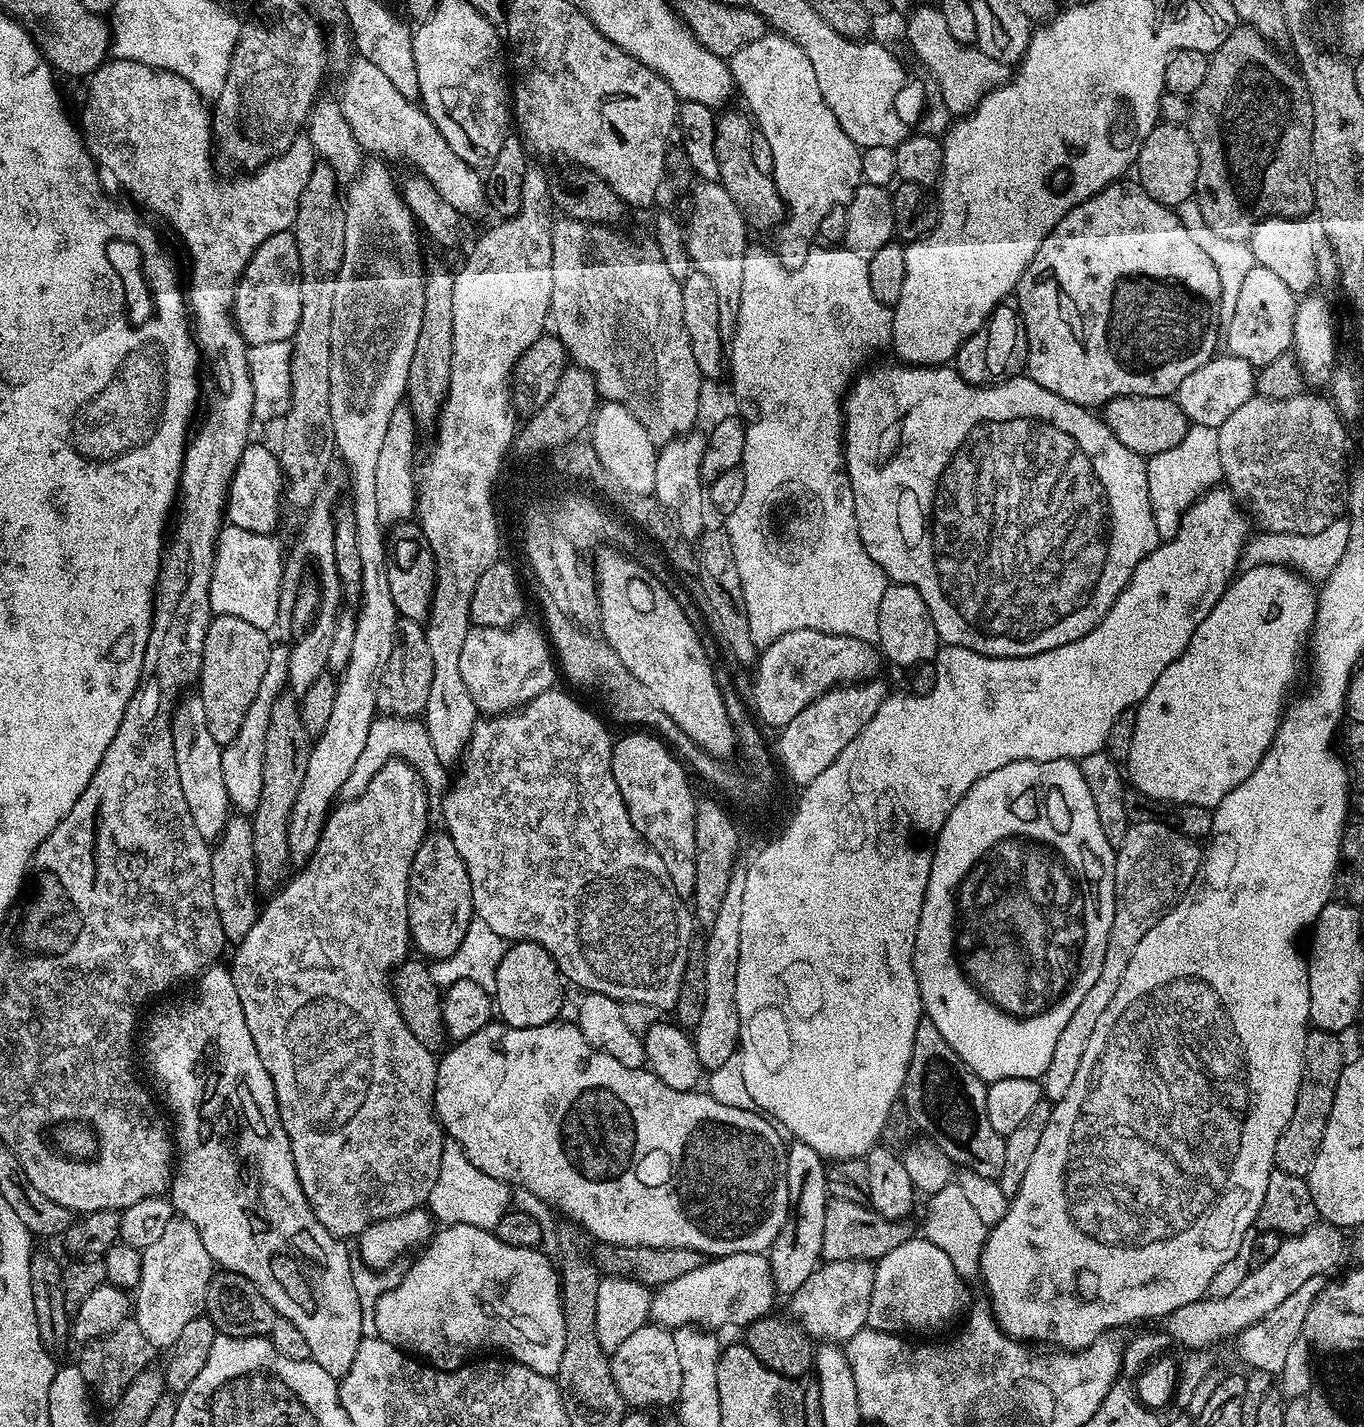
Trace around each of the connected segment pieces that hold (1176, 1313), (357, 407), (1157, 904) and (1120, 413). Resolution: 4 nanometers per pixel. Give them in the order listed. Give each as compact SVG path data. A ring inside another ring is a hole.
M1317 1222L1298 1236L1281 1239L1274 1258L1255 1265L1242 1286L1234 1286L1234 1291L1226 1294L1226 1298L1195 1300L1174 1310L1166 1318L1168 1332L1174 1339L1180 1340L1184 1350L1211 1349L1211 1344L1227 1336L1234 1338L1242 1330L1252 1329L1254 1322L1266 1318L1266 1314L1277 1308L1289 1294L1294 1294L1302 1282L1328 1274L1343 1256L1346 1256L1345 1233L1333 1224Z
M368 158L361 163L360 171L352 177L346 188L344 201L344 245L342 246L342 262L340 269L336 275L334 282L334 318L330 325L330 422L334 430L334 438L336 439L336 452L344 455L344 460L348 463L348 472L352 475L352 504L350 511L356 515L356 529L358 530L358 554L362 558L362 594L356 615L356 629L354 630L354 646L351 647L350 660L346 663L344 672L339 674L336 683L336 693L334 694L334 707L330 718L326 722L326 730L322 730L322 734L315 737L314 743L311 745L308 761L306 762L306 778L302 778L302 790L298 790L298 798L294 802L294 810L290 814L290 822L288 823L288 854L293 865L303 866L312 859L314 850L320 841L320 835L324 829L324 821L328 818L328 813L332 811L337 803L338 797L343 790L343 783L349 777L350 772L354 769L354 764L361 757L362 750L365 749L366 738L370 732L372 720L378 716L376 699L380 696L380 679L386 670L386 662L390 662L390 650L394 650L394 642L396 641L396 622L398 613L394 606L394 597L390 595L390 582L388 581L388 561L390 559L389 549L384 549L384 532L380 519L378 518L378 502L374 495L374 473L378 467L378 453L382 450L382 438L386 438L386 426L390 422L390 418L394 414L394 410L405 399L408 391L408 375L410 374L410 358L414 358L414 346L418 346L418 330L422 330L422 314L424 313L424 269L422 267L422 259L420 260L420 248L416 245L416 232L418 234L418 225L415 217L408 208L406 202L401 196L401 189L398 187L397 181L392 181L392 172L388 168L389 165L380 158Z
M1160 818L1129 823L1126 838L1122 838L1122 846L1116 849L1116 909L1114 926L1110 926L1110 938L1106 942L1106 958L1102 958L1102 972L1098 974L1098 982L1090 986L1086 998L1082 998L1078 1010L1074 1010L1070 1022L1066 1022L1062 1034L1058 1034L1050 1066L1042 1077L1043 1095L1047 1099L1058 1101L1066 1090L1070 1090L1086 1042L1090 1042L1090 1034L1094 1034L1094 1025L1102 1018L1102 1010L1106 1010L1114 999L1118 982L1122 982L1122 973L1130 962L1130 954L1134 954L1134 946L1142 942L1146 930L1158 923L1191 886L1202 859L1201 845L1196 844L1199 843L1193 837L1182 834Z
M1119 396L1103 405L1102 419L1114 438L1145 458L1178 446L1190 427L1186 414L1172 396Z

